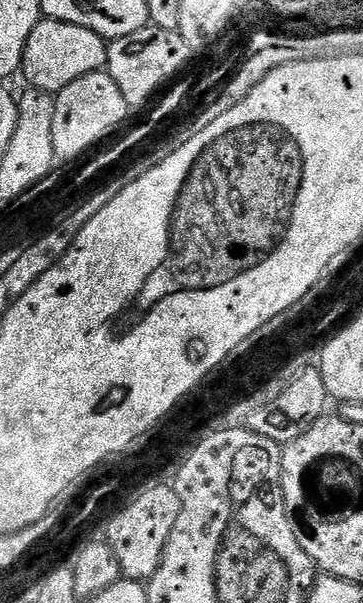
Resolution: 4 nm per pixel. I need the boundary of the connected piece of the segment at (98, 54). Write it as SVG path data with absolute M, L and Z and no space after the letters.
M45 18L37 23L27 40L25 55L21 61L21 70L34 91L45 91L55 96L71 80L87 76L96 70L105 70L109 60L109 48L106 39L99 37L91 28L79 28L63 20Z

